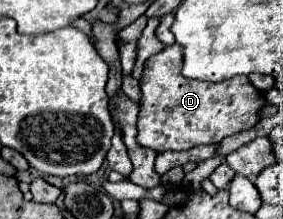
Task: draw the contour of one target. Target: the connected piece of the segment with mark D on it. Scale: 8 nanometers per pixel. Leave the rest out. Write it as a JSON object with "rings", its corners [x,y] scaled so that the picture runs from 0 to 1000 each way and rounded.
{"rings":[[[629,196],[580,215],[509,288],[502,489],[488,516],[488,653],[572,689],[650,689],[700,662],[756,662],[806,616],[890,589],[940,452],[869,342],[784,379],[657,361],[643,342],[643,224]]]}

